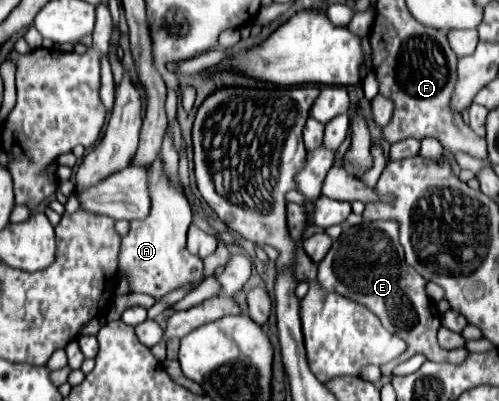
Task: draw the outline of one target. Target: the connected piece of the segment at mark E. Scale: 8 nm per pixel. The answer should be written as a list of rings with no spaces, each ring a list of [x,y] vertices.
[[[392,219],[364,221],[356,227],[346,227],[342,235],[334,241],[328,255],[318,263],[318,275],[316,275],[316,281],[322,289],[366,305],[372,313],[378,315],[378,319],[388,331],[392,331],[394,335],[402,337],[408,343],[408,349],[398,359],[380,367],[384,377],[392,377],[394,367],[416,353],[424,353],[428,361],[438,361],[438,363],[440,361],[460,363],[468,357],[466,349],[444,351],[438,345],[436,333],[440,329],[440,313],[426,293],[428,281],[420,277],[420,273],[416,273],[414,267],[408,267],[404,259],[404,249],[398,241],[398,233],[400,225],[398,221]]]

